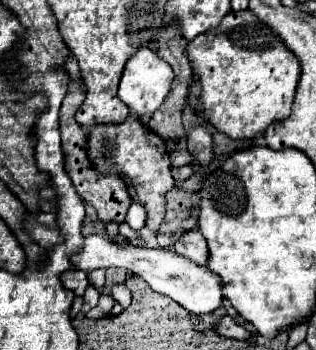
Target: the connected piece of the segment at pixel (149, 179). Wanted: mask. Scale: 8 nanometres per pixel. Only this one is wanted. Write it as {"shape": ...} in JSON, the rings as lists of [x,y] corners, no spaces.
{"shape":[[[130,114],[120,124],[92,126],[86,140],[86,154],[94,172],[120,174],[120,178],[128,186],[130,198],[146,208],[146,226],[152,232],[156,232],[166,212],[164,196],[174,186],[174,178],[170,174],[170,158],[164,140],[150,132],[146,126],[142,126],[142,122]]]}

